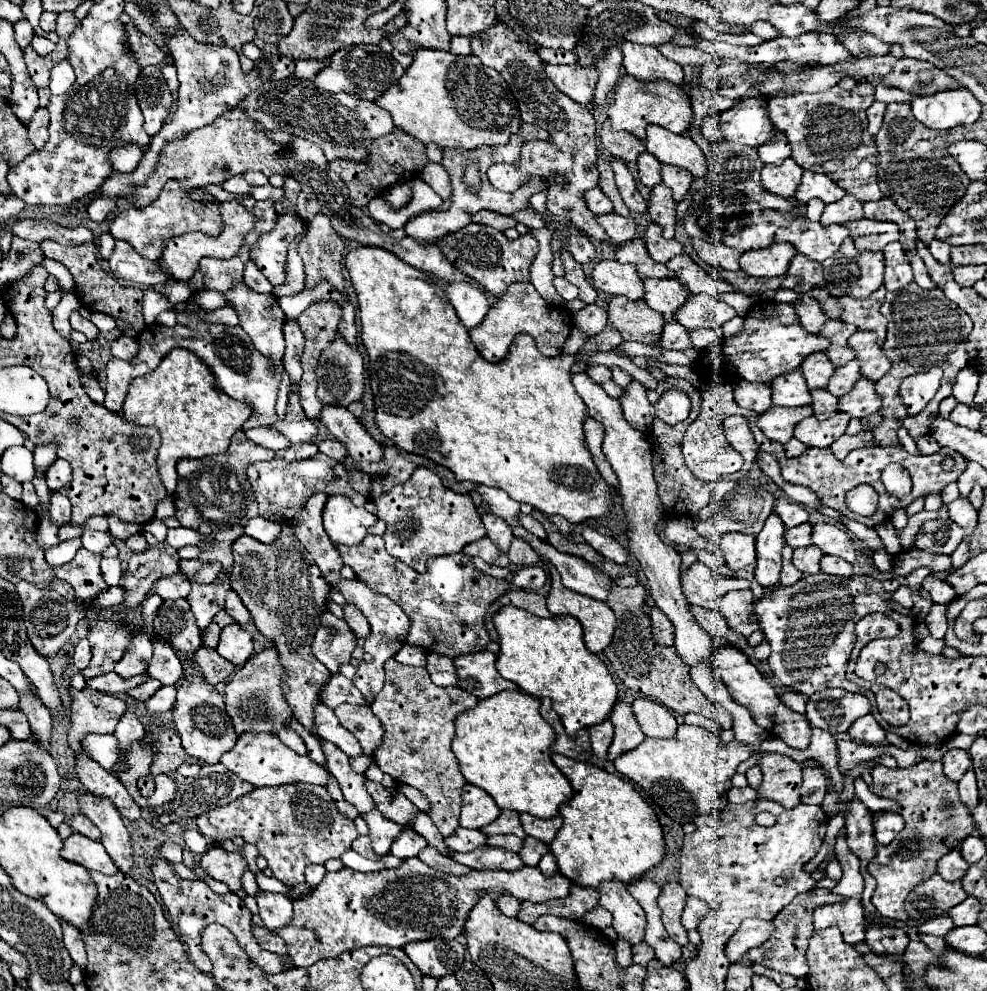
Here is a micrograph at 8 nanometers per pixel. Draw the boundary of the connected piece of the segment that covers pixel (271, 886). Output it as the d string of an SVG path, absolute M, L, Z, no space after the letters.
M257 873L255 875L257 879L257 885L261 891L269 891L269 893L283 893L283 895L289 895L289 889L287 885L283 885L279 879L275 877L267 877L265 873Z

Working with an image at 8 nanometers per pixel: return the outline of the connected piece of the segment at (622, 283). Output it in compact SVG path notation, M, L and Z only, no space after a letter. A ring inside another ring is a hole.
M599 261L593 269L591 283L595 289L609 295L625 295L631 301L643 299L643 281L639 279L631 263L621 265L619 261Z

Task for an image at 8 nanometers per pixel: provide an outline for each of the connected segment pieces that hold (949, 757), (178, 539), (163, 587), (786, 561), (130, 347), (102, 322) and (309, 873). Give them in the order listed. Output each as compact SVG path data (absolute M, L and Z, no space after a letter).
M951 749L943 755L943 775L949 781L959 781L963 777L963 771L967 771L967 763L971 763L967 751Z
M177 527L177 529L169 529L169 531L167 531L167 543L169 543L173 549L179 549L179 547L183 547L183 545L203 543L203 537L201 537L201 535L195 535L191 529Z
M169 575L167 579L159 579L155 585L155 591L161 595L161 599L179 599L187 597L191 591L191 581L185 575Z
M783 547L783 571L781 571L781 585L793 585L801 579L805 579L805 575L801 571L795 569L795 565L791 563L791 555L793 549L791 547Z
M121 335L119 339L115 339L111 343L111 355L117 359L123 359L123 361L133 359L135 351L137 351L137 341L131 337L125 337L125 335Z
M92 312L90 320L99 329L115 329L117 327L115 319L104 313Z
M307 865L307 871L305 871L305 881L311 885L311 887L317 887L317 883L321 883L323 875L325 875L325 867L323 865Z

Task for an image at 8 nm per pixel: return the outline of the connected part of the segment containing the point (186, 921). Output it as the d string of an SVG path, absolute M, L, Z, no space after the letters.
M155 859L153 867L151 867L151 873L155 877L155 885L157 885L157 891L167 907L167 913L173 921L173 925L177 927L179 931L179 937L181 941L185 941L189 945L189 957L191 961L195 963L195 967L199 967L203 973L211 973L211 961L207 959L207 955L201 951L199 947L199 939L201 939L201 931L209 925L209 923L219 923L219 925L225 925L239 941L241 949L247 953L247 957L251 959L251 963L255 963L261 971L265 973L281 973L283 967L281 967L281 957L277 957L275 953L269 953L269 951L263 951L259 947L259 943L255 941L253 933L251 933L251 913L249 909L243 905L243 901L235 895L235 893L227 893L227 895L217 895L205 881L187 881L187 879L181 879L173 865L167 863L165 859Z

